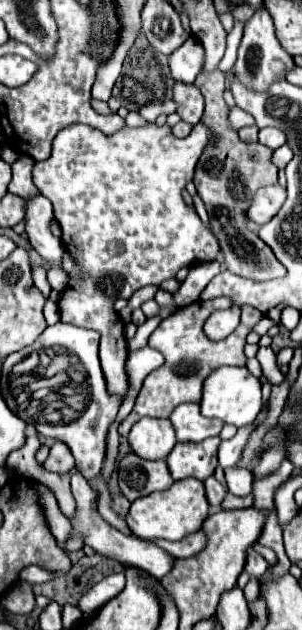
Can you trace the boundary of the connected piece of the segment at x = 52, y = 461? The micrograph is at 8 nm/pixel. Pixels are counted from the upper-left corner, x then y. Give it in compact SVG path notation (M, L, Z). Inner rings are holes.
M55 441L55 445L49 451L47 461L43 463L43 467L47 471L59 473L59 475L65 475L67 471L71 471L75 467L73 457L71 457L71 451L67 449L67 445L63 445L63 441Z

